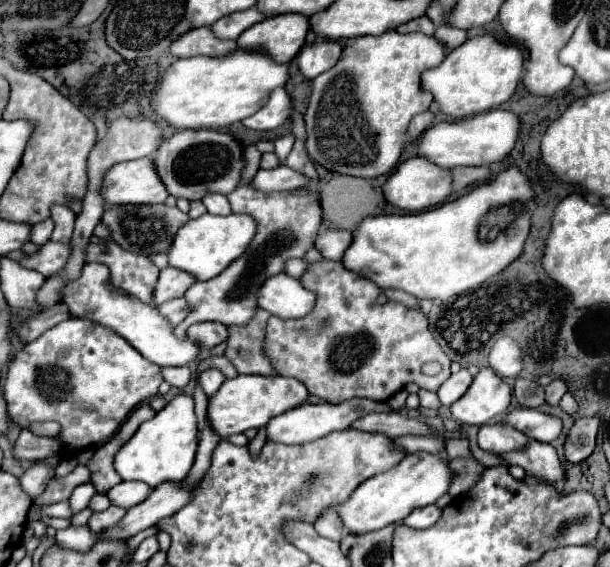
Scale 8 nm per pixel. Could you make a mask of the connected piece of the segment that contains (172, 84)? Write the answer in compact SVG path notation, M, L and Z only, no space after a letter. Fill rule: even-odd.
M236 47L222 57L190 57L178 59L162 75L152 97L152 107L158 117L180 129L222 129L254 115L266 105L276 87L284 87L290 79L290 65L276 63L268 53Z

